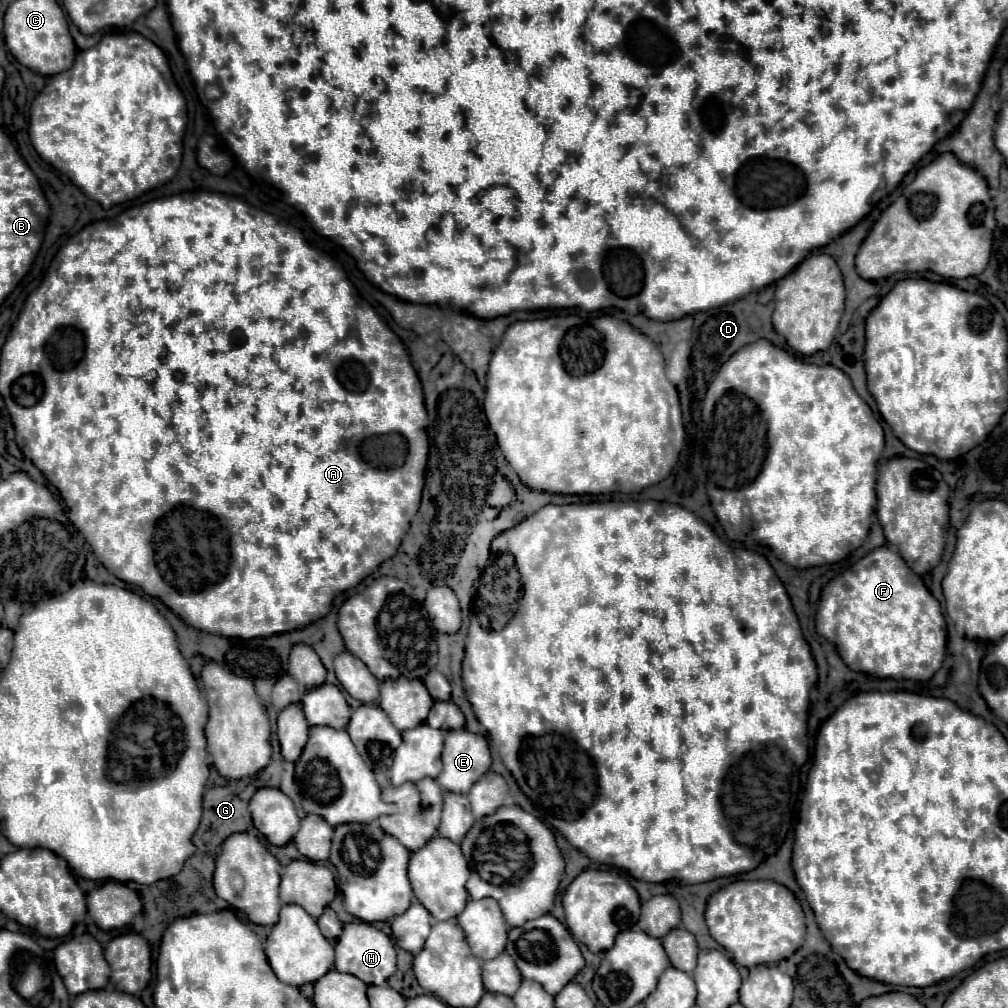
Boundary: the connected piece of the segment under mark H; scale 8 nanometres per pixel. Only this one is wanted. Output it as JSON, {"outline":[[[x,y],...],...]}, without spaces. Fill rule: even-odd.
{"outline":[[[345,923],[343,933],[335,943],[335,969],[359,977],[367,985],[387,985],[387,979],[397,971],[395,947],[391,939],[369,923]]]}

